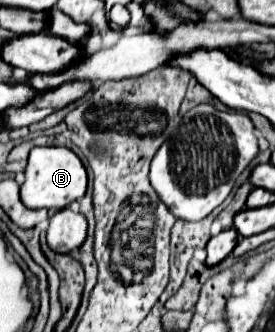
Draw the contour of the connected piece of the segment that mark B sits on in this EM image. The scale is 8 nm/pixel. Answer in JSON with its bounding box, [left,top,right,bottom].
[21,146,87,210]

